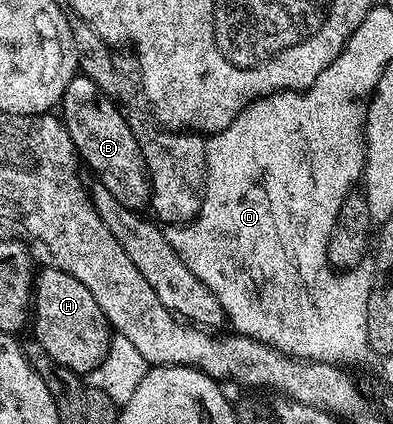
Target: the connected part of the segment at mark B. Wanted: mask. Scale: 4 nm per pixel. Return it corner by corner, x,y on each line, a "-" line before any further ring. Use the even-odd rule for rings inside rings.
82,73
74,75
61,97
59,118
65,124
80,162
85,162
97,174
96,182
105,185
120,204
134,209
148,208
149,172
145,170
137,138
122,108
101,86

